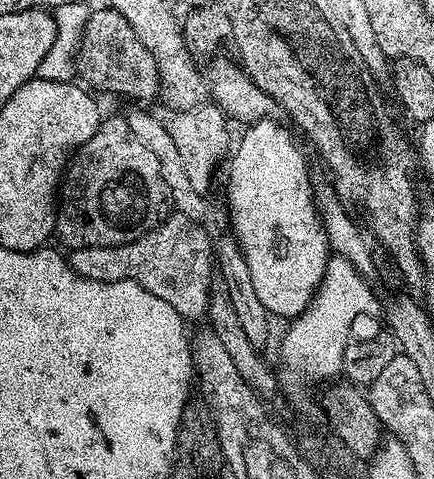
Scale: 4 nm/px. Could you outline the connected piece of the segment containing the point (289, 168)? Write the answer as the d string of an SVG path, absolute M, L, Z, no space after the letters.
M265 119L263 121L254 121L247 126L248 129L240 137L240 142L235 142L234 152L231 154L230 162L232 166L228 169L228 209L232 212L232 229L236 241L240 244L240 250L246 255L246 267L250 267L250 279L254 283L254 292L258 299L262 299L262 307L270 311L276 317L281 319L291 319L300 314L300 312L312 301L316 289L322 283L324 272L328 266L330 256L330 246L328 236L324 230L324 222L320 219L320 211L316 204L316 195L314 192L314 180L308 174L308 161L304 158L302 150L296 146L296 141L276 122L276 119Z

